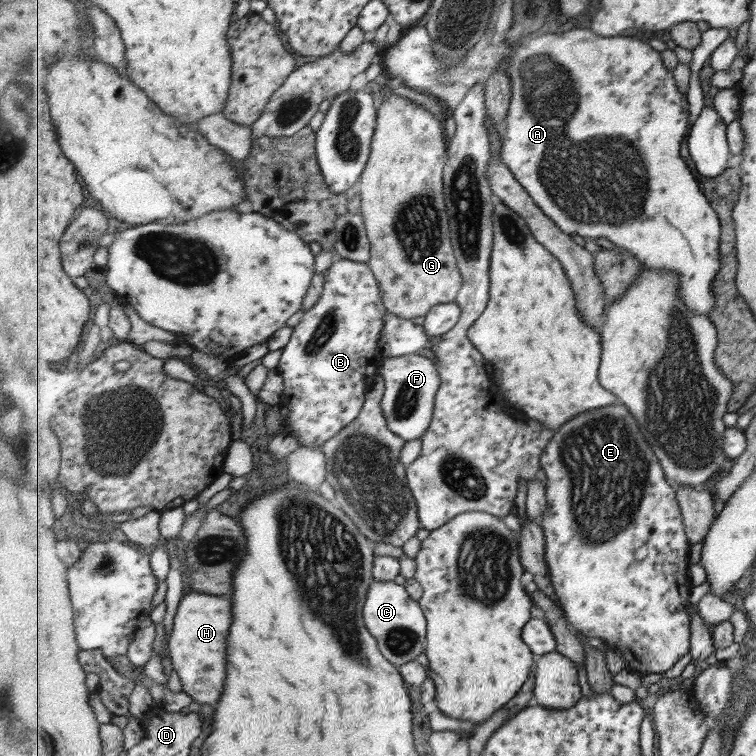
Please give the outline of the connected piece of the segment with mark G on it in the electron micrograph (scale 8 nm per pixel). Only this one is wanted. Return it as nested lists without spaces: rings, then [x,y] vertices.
[[[382,91],[385,94],[385,99],[382,100],[382,104],[378,109],[378,122],[375,129],[374,139],[372,142],[372,149],[370,152],[370,159],[368,160],[365,172],[359,183],[359,196],[362,199],[362,216],[365,218],[365,224],[367,226],[368,238],[371,244],[371,258],[368,260],[368,264],[373,270],[374,275],[378,279],[378,284],[382,288],[383,300],[385,300],[386,308],[390,314],[397,316],[401,319],[414,320],[415,318],[425,316],[429,312],[437,307],[439,304],[448,304],[455,302],[459,291],[462,290],[463,273],[461,273],[461,267],[458,265],[457,255],[453,250],[453,242],[451,242],[452,231],[450,227],[450,216],[447,206],[445,206],[446,196],[443,194],[443,168],[446,168],[447,160],[447,142],[445,142],[445,130],[443,130],[443,124],[435,118],[433,112],[429,112],[425,106],[419,106],[403,96],[397,94],[391,94],[387,91]]]

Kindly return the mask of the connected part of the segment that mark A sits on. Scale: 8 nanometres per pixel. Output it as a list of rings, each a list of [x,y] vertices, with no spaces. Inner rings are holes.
[[[420,24],[411,28],[411,30],[402,31],[402,34],[395,42],[385,48],[383,54],[380,55],[382,66],[387,70],[390,78],[399,75],[403,78],[403,84],[411,89],[421,92],[433,92],[439,87],[455,86],[462,84],[468,89],[475,88],[475,84],[486,82],[503,64],[503,60],[509,60],[507,65],[507,74],[511,78],[511,90],[513,90],[513,98],[509,107],[509,112],[502,128],[504,144],[501,147],[500,155],[505,164],[511,169],[511,173],[516,180],[525,188],[525,191],[534,199],[534,202],[547,214],[551,220],[559,225],[559,228],[566,234],[575,233],[581,237],[590,240],[604,237],[617,247],[635,253],[635,256],[644,265],[651,270],[675,270],[679,277],[679,292],[685,300],[685,305],[690,312],[697,315],[704,315],[710,318],[714,312],[716,305],[715,293],[713,293],[713,284],[715,278],[721,270],[721,248],[722,248],[722,223],[718,213],[710,206],[705,194],[699,187],[700,178],[694,172],[691,162],[683,159],[681,156],[681,144],[683,138],[690,136],[692,130],[691,108],[689,106],[689,98],[683,92],[678,92],[677,80],[674,71],[669,70],[662,59],[662,52],[658,52],[655,48],[651,48],[647,42],[639,40],[635,37],[614,36],[613,38],[603,38],[599,36],[593,29],[587,27],[587,30],[571,30],[571,32],[559,32],[551,34],[540,34],[538,37],[530,40],[523,40],[515,51],[509,49],[509,45],[505,41],[498,43],[484,44],[479,41],[465,57],[463,61],[457,61],[455,65],[449,65],[443,56],[435,50],[433,37],[429,34],[424,24]]]

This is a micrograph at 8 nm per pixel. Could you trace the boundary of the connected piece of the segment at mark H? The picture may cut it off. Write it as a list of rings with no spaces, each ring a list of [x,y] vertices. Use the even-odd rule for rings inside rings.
[[[187,592],[173,619],[173,628],[167,638],[171,668],[179,676],[182,691],[201,704],[217,702],[227,684],[227,640],[233,626],[233,602],[224,595]]]

